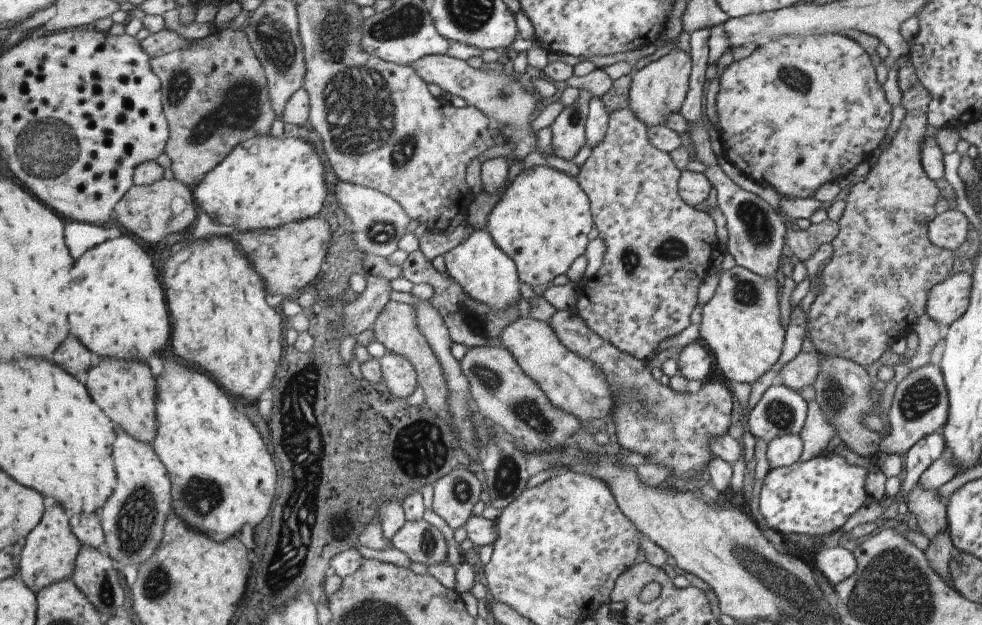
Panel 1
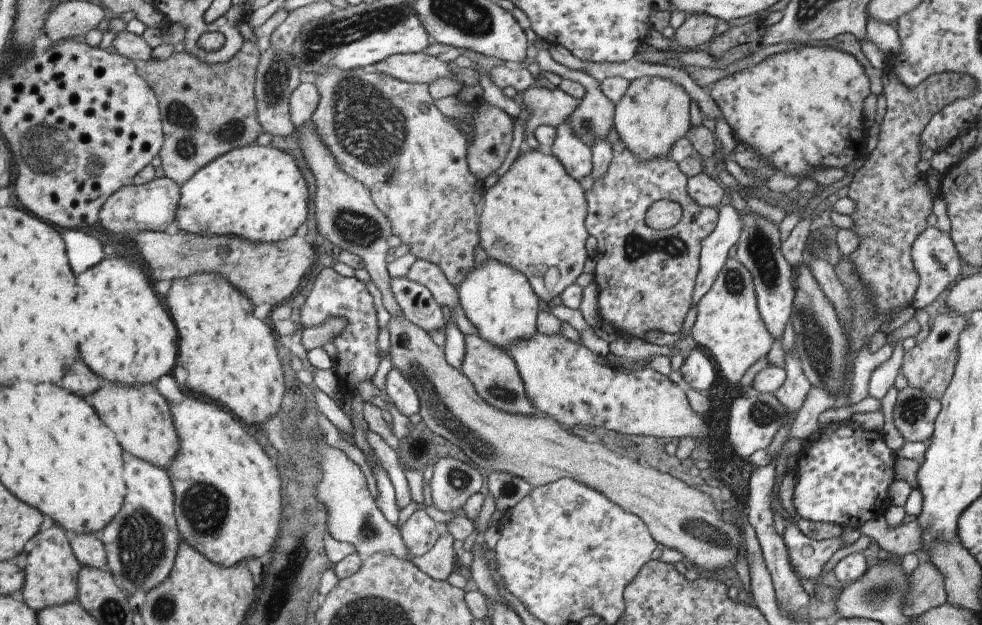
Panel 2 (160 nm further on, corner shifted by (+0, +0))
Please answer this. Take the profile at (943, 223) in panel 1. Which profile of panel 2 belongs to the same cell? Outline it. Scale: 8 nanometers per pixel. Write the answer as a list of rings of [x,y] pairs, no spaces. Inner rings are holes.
[[[927,227],[914,238],[910,248],[910,259],[919,277],[919,284],[911,300],[911,305],[916,310],[933,302],[941,292],[946,290],[950,282],[954,282],[959,272],[960,256],[953,246],[950,235],[941,233],[934,227]]]

